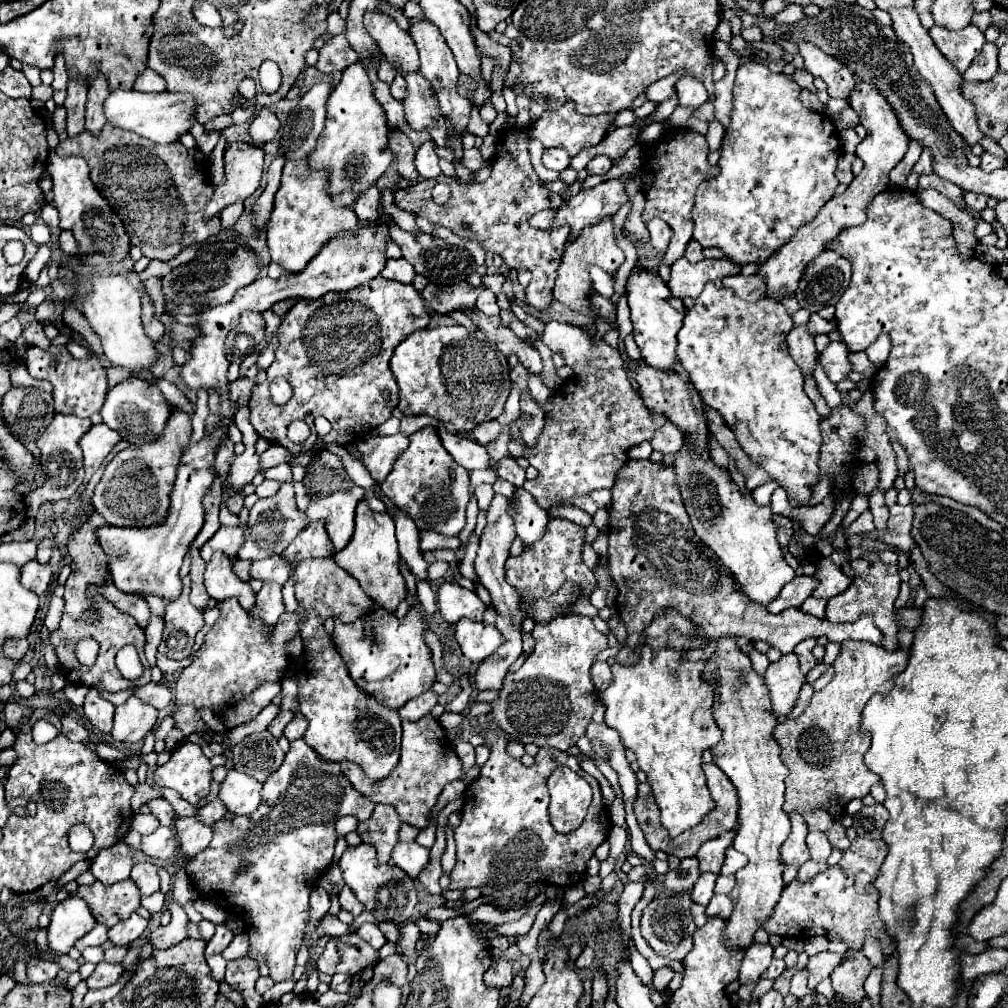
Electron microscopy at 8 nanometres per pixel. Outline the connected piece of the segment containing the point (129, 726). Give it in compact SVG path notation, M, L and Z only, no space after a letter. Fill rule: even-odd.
M130 696L122 706L114 712L114 726L112 726L112 738L116 742L134 744L144 740L150 730L156 726L158 710L150 704L144 704L140 698Z

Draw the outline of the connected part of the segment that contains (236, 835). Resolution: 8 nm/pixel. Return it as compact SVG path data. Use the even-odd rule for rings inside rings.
M296 740L290 742L284 764L264 782L260 808L252 812L252 816L226 814L220 824L212 826L214 836L210 846L186 862L186 874L202 900L216 902L218 906L232 910L232 914L242 916L242 920L246 922L246 934L250 938L250 950L258 952L266 960L270 978L274 982L288 980L294 974L296 952L300 950L306 922L310 918L310 892L318 886L320 876L326 874L326 868L334 858L334 822L346 814L354 814L362 822L372 816L372 810L374 804L360 792L356 792L352 784L348 784L348 780L344 780L340 764L324 764L324 760L320 760L316 752L312 752L308 744L304 744L304 740ZM244 860L250 862L250 866L246 868L246 872L238 872L240 862Z

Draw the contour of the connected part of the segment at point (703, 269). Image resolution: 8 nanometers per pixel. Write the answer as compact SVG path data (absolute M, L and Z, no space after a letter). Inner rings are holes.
M680 258L672 264L668 288L676 298L698 298L704 284L714 282L720 288L722 278L728 274L738 274L740 268L742 266L730 258L704 258L698 264L690 264L686 258Z

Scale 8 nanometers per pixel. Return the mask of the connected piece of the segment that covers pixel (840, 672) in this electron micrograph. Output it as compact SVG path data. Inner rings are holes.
M842 642L840 656L832 664L832 668L834 668L832 682L824 690L814 692L810 706L806 708L806 712L800 718L786 720L786 722L776 726L774 738L776 738L776 742L780 744L780 750L782 750L780 758L782 758L784 766L790 770L790 774L786 778L784 810L786 812L798 812L806 820L808 830L826 832L830 844L834 848L842 850L842 852L848 850L850 840L846 836L846 828L842 826L840 814L846 812L846 804L850 800L854 800L854 798L862 800L864 796L870 794L870 788L880 782L880 778L874 772L870 772L864 764L864 754L870 748L870 738L866 734L860 734L862 710L874 694L886 696L890 692L890 688L894 686L892 676L900 674L900 670L906 668L908 658L910 658L910 652L904 652L900 648L894 650L894 652L886 652L884 648L880 648L876 644L868 644L868 642Z

